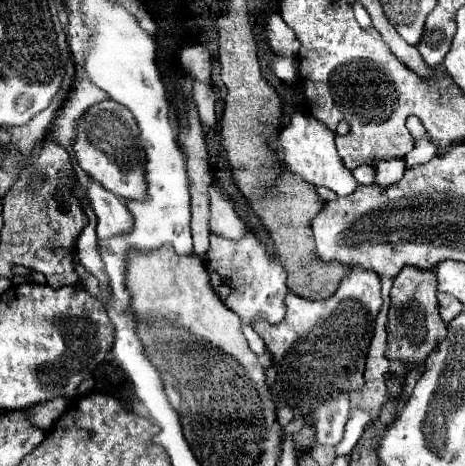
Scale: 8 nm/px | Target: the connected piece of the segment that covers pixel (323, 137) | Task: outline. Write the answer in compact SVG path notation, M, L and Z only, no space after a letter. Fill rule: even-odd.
M293 115L291 123L283 127L281 131L281 145L285 151L285 163L287 167L301 175L305 181L311 181L315 187L327 187L331 191L335 191L337 195L349 195L355 191L357 181L353 177L353 173L343 165L337 149L335 149L335 141L333 141L333 133L323 127L321 121L317 121L311 115Z

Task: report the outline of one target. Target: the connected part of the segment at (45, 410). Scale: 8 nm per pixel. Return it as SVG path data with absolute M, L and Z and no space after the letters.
M51 399L51 403L41 403L35 407L25 409L31 417L31 421L43 429L51 429L51 425L65 413L67 401L65 399Z

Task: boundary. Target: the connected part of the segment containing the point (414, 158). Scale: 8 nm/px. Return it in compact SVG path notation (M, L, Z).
M411 117L411 119L407 121L407 129L411 131L411 135L415 142L413 151L405 157L407 167L421 165L421 163L429 161L431 157L435 157L437 147L435 147L428 133L425 133L425 127L421 125L421 121L419 121L419 119L415 119L415 117Z

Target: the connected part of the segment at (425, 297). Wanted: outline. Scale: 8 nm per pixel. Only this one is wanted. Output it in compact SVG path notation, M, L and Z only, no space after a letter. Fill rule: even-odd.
M403 267L401 273L393 279L391 289L391 309L387 321L389 345L387 357L399 359L407 363L411 369L417 369L427 359L429 351L435 349L437 341L441 341L447 333L447 325L439 317L437 309L437 279L435 271L425 271L419 267Z

